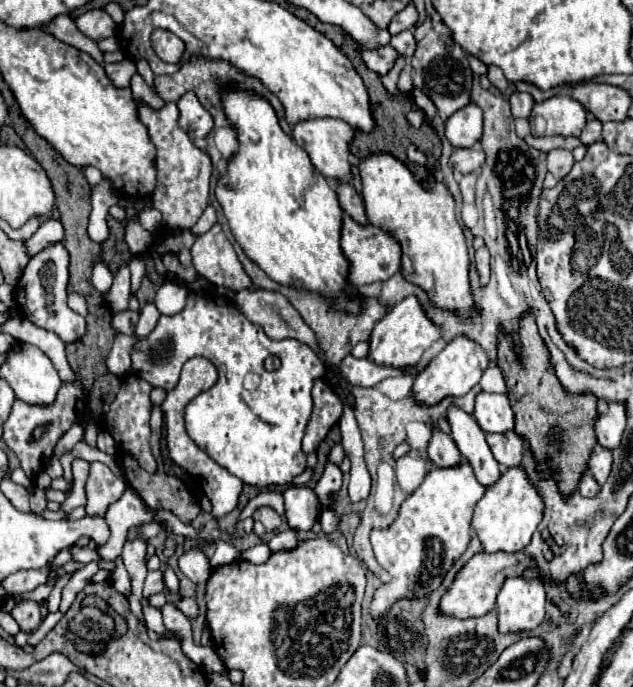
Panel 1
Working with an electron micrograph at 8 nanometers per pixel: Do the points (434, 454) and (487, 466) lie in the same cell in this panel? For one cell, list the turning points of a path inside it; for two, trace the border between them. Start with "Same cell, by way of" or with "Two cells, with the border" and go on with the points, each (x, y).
Two cells, with the border (449, 431), (450, 436), (452, 437), (452, 440), (454, 440), (454, 442), (456, 443), (458, 450), (460, 450), (460, 454), (462, 454), (463, 459)

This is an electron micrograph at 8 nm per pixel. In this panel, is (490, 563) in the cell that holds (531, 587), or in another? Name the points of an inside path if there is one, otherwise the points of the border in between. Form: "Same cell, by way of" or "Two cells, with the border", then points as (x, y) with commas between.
Two cells, with the border (495, 609), (498, 592), (506, 578), (512, 576), (542, 577)

